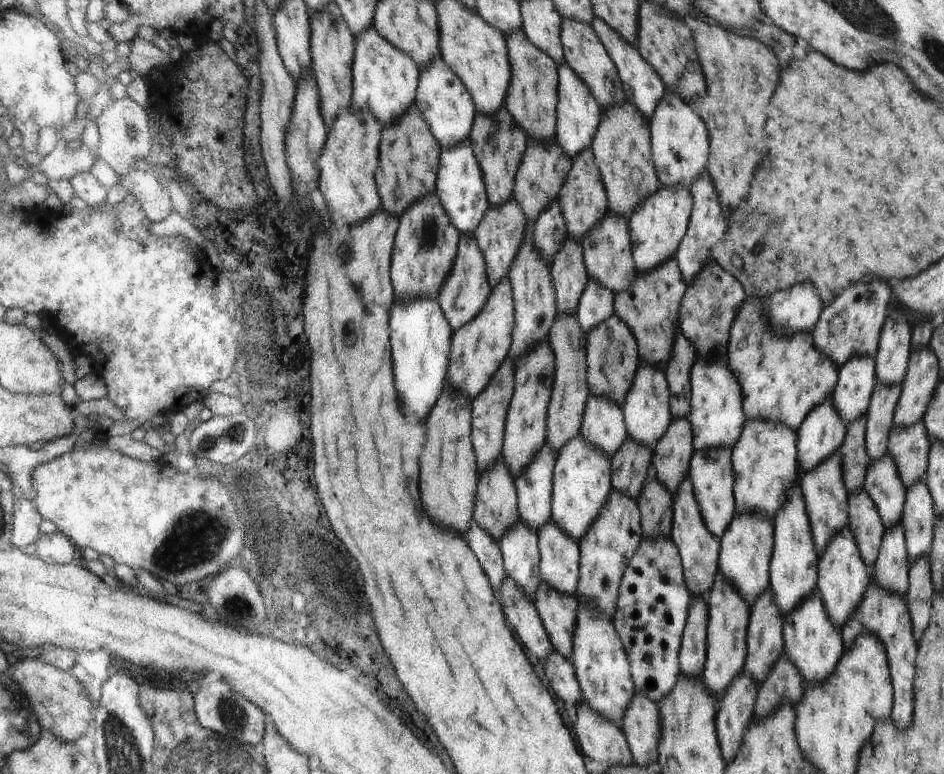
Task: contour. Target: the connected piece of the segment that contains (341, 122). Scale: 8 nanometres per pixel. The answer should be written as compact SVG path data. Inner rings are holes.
M354 103L348 110L344 110L344 114L340 114L340 118L336 118L329 131L327 145L319 158L320 190L326 198L326 204L332 204L332 214L342 214L340 222L352 224L381 209L375 175L379 169L382 129L370 110L364 110ZM352 192L356 192L356 196L352 196Z

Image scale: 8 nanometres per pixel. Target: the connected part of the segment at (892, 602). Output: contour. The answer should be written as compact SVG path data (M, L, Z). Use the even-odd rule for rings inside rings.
M872 579L872 586L868 586L868 594L864 594L864 602L860 602L860 610L848 618L841 630L844 643L844 652L856 642L860 634L872 634L876 636L887 652L887 661L890 663L891 681L894 683L894 708L891 712L893 723L900 729L900 726L908 726L912 722L912 706L914 706L914 670L918 668L918 643L912 630L911 614L905 601L905 596L900 596L896 592L888 592L882 586L878 586ZM900 722L900 726L896 724Z

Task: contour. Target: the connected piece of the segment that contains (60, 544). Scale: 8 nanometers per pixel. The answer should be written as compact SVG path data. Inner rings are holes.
M62 531L43 534L37 541L36 556L51 564L73 563L79 559L78 549Z

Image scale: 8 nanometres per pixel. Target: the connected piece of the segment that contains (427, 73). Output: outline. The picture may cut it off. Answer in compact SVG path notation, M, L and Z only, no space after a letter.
M442 55L436 56L436 60L432 60L430 64L422 66L422 70L419 70L419 91L414 105L420 110L422 118L428 123L432 136L436 138L436 142L439 142L443 151L448 146L460 144L469 138L478 111L464 83L460 82L460 78L446 66L442 58Z

